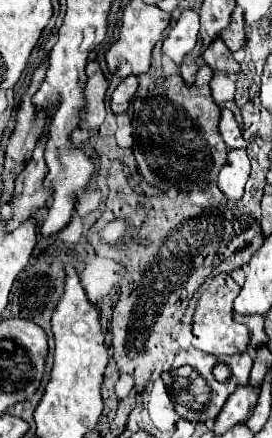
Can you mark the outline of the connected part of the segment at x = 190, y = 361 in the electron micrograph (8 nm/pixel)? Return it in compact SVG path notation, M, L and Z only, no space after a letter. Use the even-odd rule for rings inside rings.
M188 348L188 350L182 350L174 362L172 362L172 368L168 372L162 374L164 382L166 382L166 390L170 394L170 400L174 404L174 410L190 420L190 422L206 422L210 418L216 418L218 412L222 410L224 402L228 400L228 396L238 388L242 386L242 382L248 382L250 378L250 370L252 370L252 358L248 352L242 352L242 354L232 354L232 356L214 356L214 354L206 354L206 352L200 352L196 348ZM216 364L226 364L228 370L230 370L230 376L226 382L218 382L212 374L214 366Z

